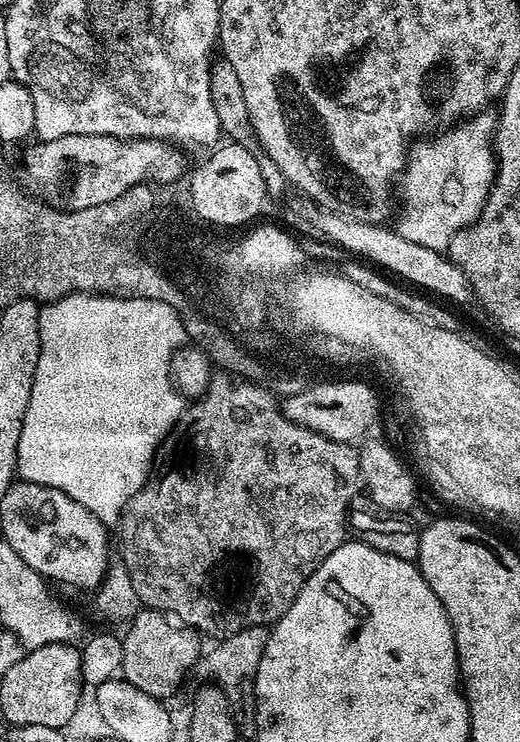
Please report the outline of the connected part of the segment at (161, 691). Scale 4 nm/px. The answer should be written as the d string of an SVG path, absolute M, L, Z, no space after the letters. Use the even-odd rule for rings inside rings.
M151 610L137 611L127 628L128 633L123 633L122 636L123 679L156 700L167 701L167 696L172 696L179 690L180 683L188 676L188 671L197 667L202 656L201 633L195 628L186 628L179 622L173 622L165 613Z

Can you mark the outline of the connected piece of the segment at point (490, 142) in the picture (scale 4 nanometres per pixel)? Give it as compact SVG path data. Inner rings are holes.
M485 110L459 121L455 126L433 135L420 138L408 149L404 171L398 180L398 215L395 217L394 230L406 242L418 242L435 252L444 252L448 244L468 224L480 217L492 185L496 182L496 153L494 137L496 134L497 113Z

